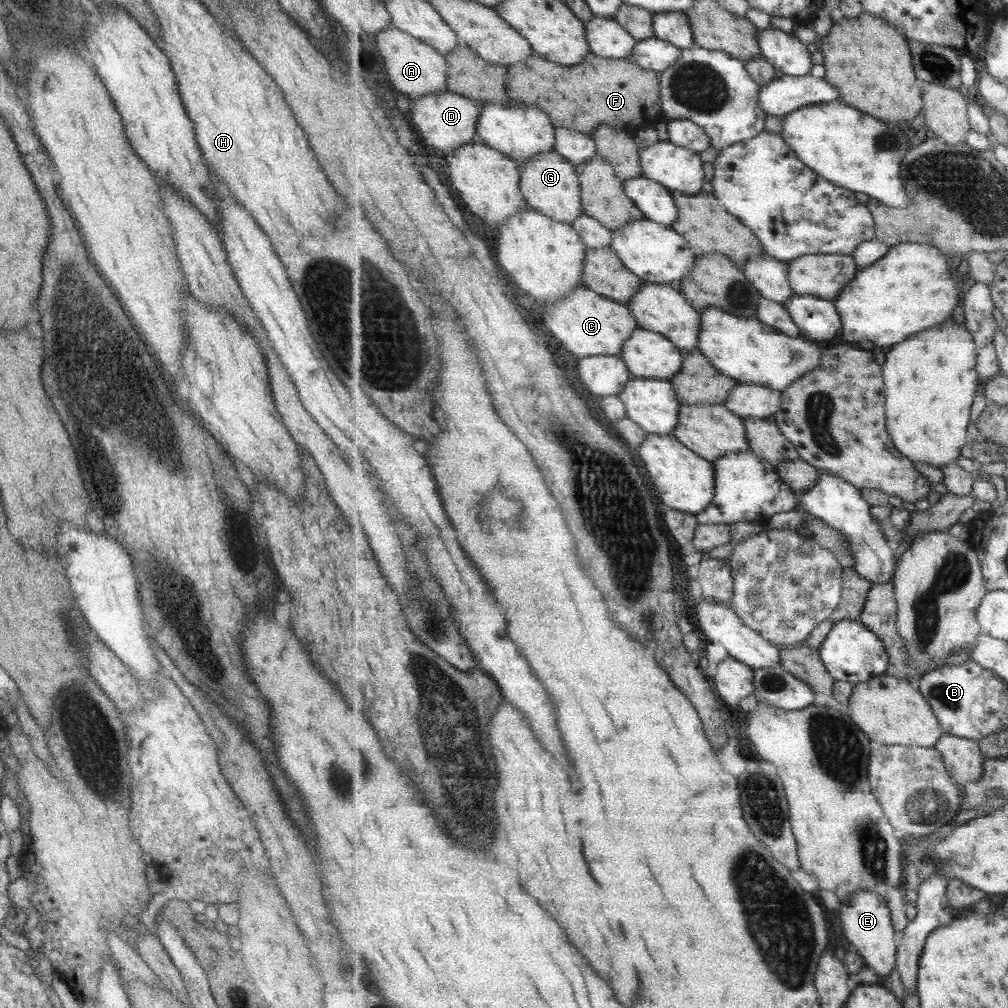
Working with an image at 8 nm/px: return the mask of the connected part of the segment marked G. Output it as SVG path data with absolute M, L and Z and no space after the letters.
M557 151L542 152L533 155L527 162L520 165L521 192L527 204L543 214L549 215L566 223L571 223L585 213L582 205L582 184L576 171L576 166L571 164Z

